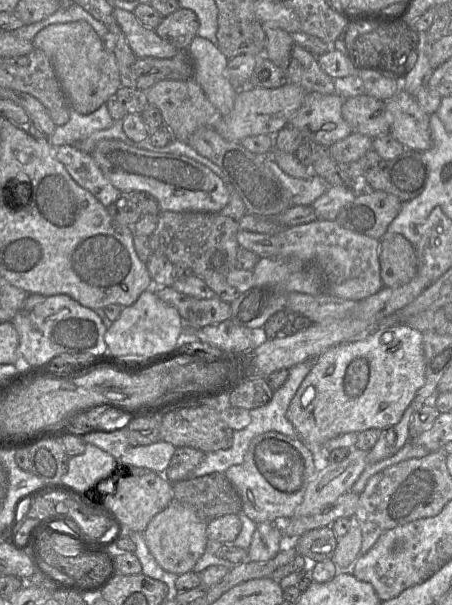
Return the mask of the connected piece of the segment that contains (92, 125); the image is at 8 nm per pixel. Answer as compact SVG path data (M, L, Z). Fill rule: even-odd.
M106 103L88 115L81 115L71 109L69 121L62 126L56 126L48 139L53 147L72 145L77 141L85 140L97 131L110 128L114 122Z

